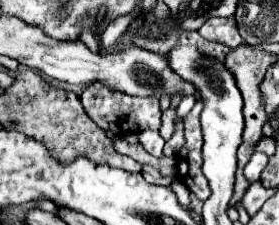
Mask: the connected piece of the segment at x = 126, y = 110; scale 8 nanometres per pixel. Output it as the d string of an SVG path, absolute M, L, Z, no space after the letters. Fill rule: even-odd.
M93 83L81 93L81 103L83 103L87 115L111 137L125 135L131 131L139 133L145 129L159 129L161 127L161 107L159 107L159 101L153 97L121 95L117 91L109 91L107 87L101 87L101 83Z

